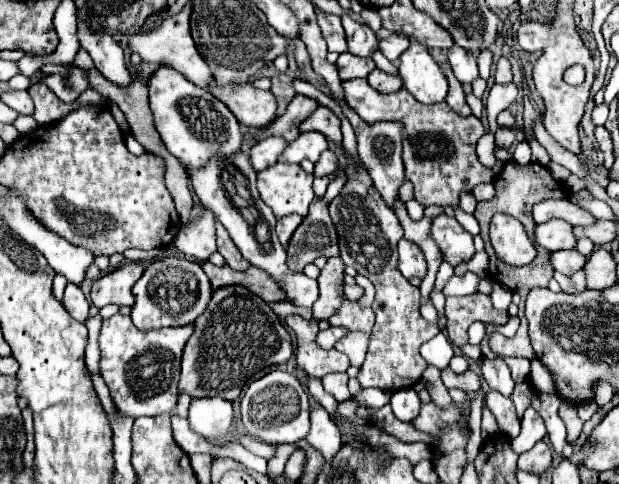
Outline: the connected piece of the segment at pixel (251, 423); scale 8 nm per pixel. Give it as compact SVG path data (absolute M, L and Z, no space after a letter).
M275 370L249 384L241 398L241 420L253 438L267 444L293 444L309 434L309 396L297 376Z

